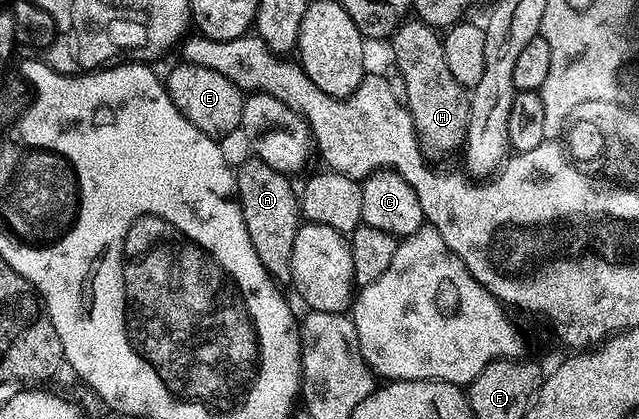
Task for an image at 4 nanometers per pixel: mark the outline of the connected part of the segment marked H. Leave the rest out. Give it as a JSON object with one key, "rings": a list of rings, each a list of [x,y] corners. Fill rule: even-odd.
{"rings":[[[405,20],[391,34],[390,41],[402,72],[402,80],[406,84],[404,105],[414,120],[422,149],[432,155],[461,147],[467,136],[469,99],[465,87],[454,80],[446,65],[443,37],[425,22]]]}

